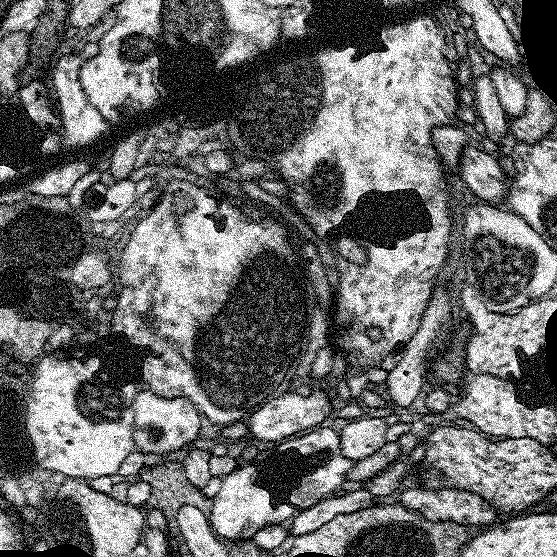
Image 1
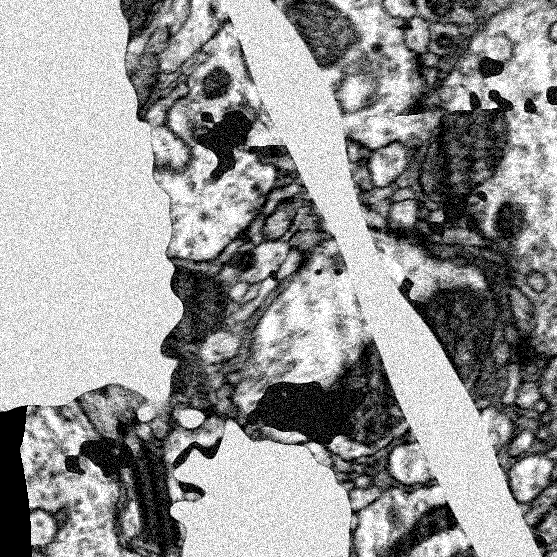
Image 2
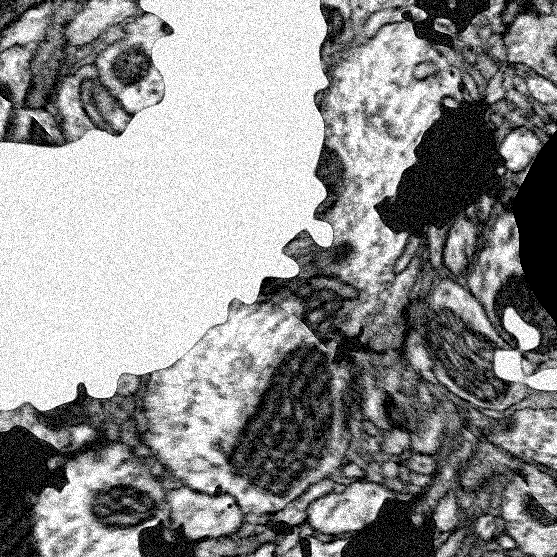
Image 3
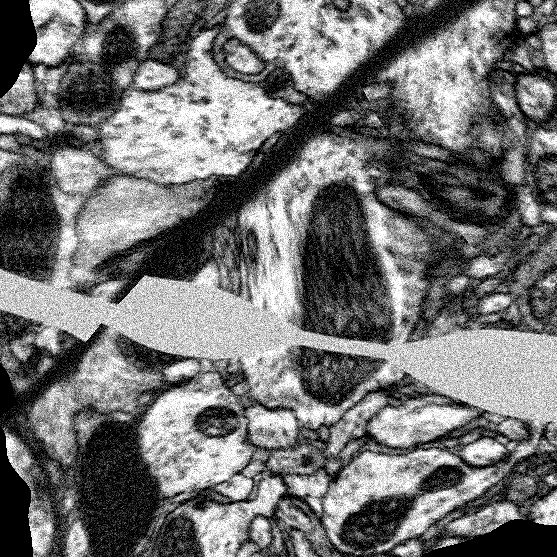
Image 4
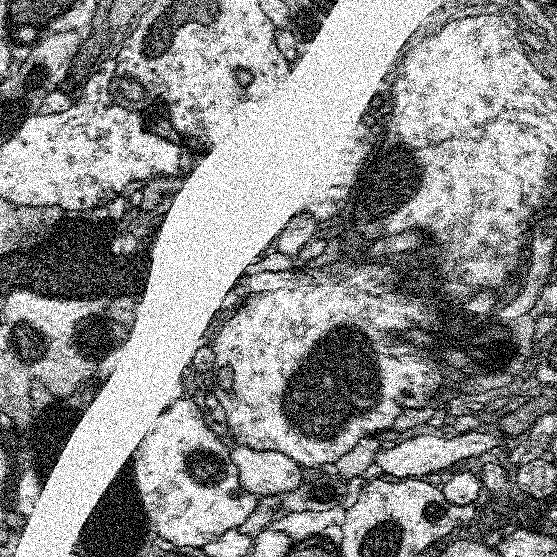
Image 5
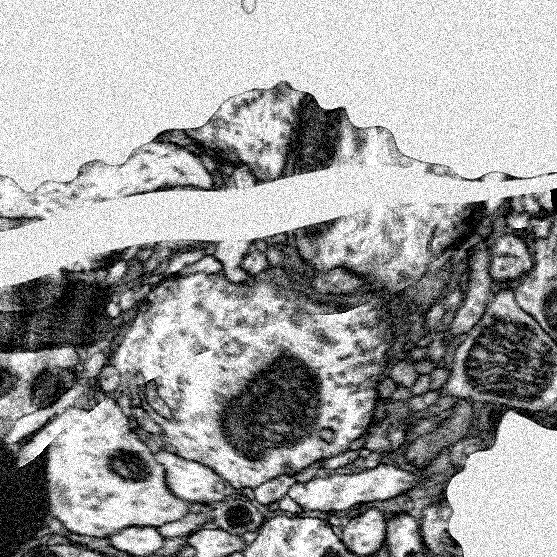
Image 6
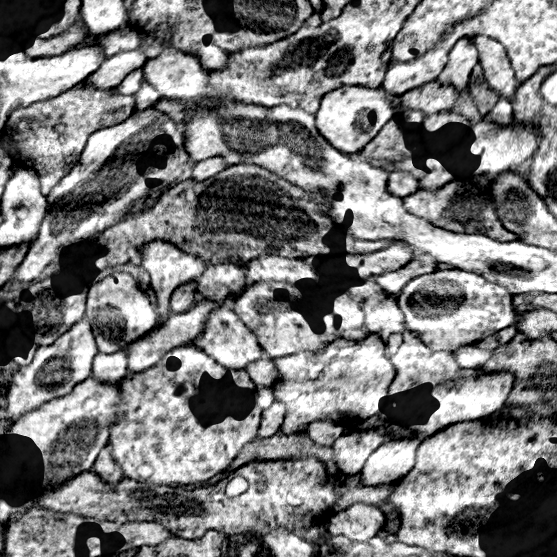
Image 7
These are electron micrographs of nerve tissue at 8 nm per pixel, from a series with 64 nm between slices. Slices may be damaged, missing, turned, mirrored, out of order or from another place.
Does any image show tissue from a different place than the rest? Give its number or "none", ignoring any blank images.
7

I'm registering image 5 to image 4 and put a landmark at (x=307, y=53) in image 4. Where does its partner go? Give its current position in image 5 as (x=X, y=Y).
(x=190, y=89)

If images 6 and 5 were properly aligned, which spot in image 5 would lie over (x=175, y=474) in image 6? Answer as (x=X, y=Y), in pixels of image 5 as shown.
(x=249, y=468)

